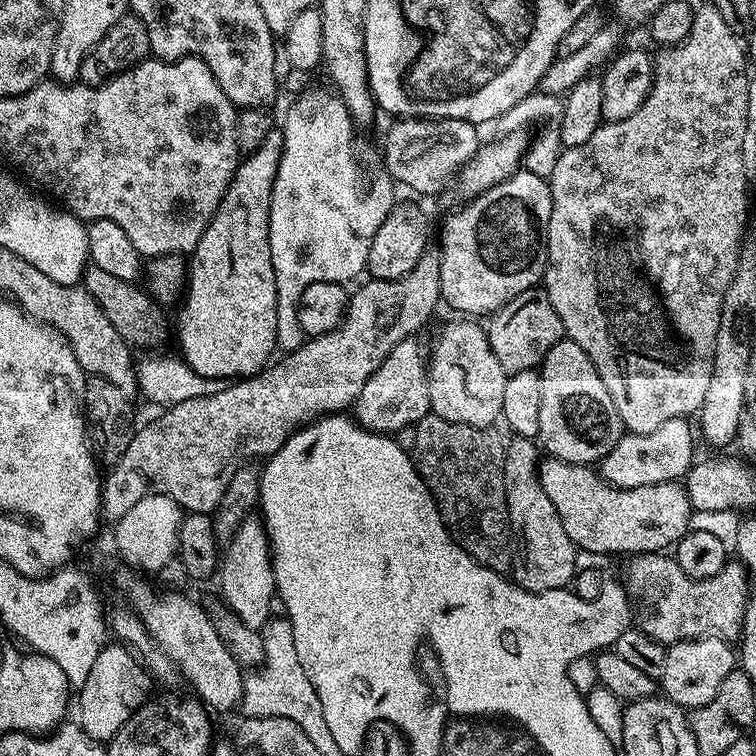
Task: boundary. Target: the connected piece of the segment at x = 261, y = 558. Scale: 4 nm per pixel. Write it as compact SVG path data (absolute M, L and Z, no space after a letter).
M249 518L242 522L242 526L238 526L238 534L234 534L234 538L226 546L226 551L223 553L222 559L218 565L218 581L220 580L220 592L224 595L223 603L226 608L234 613L242 623L248 628L255 628L257 630L263 629L268 624L272 612L272 600L274 604L274 597L276 596L276 579L274 578L274 570L272 569L272 547L268 545L268 531L264 528L264 521L260 518Z

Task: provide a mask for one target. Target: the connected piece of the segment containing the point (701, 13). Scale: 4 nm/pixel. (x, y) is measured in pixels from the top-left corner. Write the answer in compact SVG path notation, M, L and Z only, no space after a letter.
M704 2L704 4L700 5L697 3L692 9L692 14L693 22L690 26L690 32L686 34L686 38L682 38L682 42L678 42L677 44L669 44L661 47L659 49L660 53L655 53L652 62L652 89L648 97L638 106L638 110L634 110L634 114L630 114L630 118L610 120L601 123L600 128L594 130L594 134L590 134L590 138L586 138L586 142L582 142L582 146L564 148L560 155L556 157L556 165L550 177L552 209L550 210L550 222L548 223L546 233L548 254L544 266L542 287L544 293L550 298L554 310L558 310L558 318L562 318L565 337L574 342L578 342L578 346L582 346L582 350L586 350L590 362L594 362L594 370L598 374L598 378L602 378L607 392L610 393L610 398L614 402L614 410L618 410L618 418L622 418L625 429L631 434L650 434L654 430L658 430L658 426L662 426L662 422L682 420L691 417L691 412L692 415L699 413L700 407L702 406L702 398L706 398L706 389L710 386L710 374L714 370L714 344L718 338L722 302L724 301L726 290L730 286L730 282L736 273L738 258L740 257L740 245L743 244L746 239L744 226L748 222L748 180L750 180L750 173L743 168L742 140L747 132L747 102L750 85L748 68L750 68L750 61L746 55L746 48L742 43L741 37L734 30L730 30L730 26L726 26L726 21L722 18L722 14L718 14L718 10L714 10L714 6L710 2Z

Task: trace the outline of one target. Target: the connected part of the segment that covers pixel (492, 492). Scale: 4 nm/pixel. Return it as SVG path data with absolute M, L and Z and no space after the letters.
M431 414L423 416L418 423L414 426L416 430L416 437L414 438L414 446L410 453L412 457L412 463L416 465L418 474L424 479L425 486L430 490L430 494L436 500L438 510L442 514L444 519L444 525L448 528L448 532L460 545L462 550L466 550L466 554L470 554L474 560L480 563L482 566L486 566L490 570L501 574L511 573L512 562L514 559L514 553L508 549L508 536L510 540L510 521L508 518L508 503L506 502L506 486L504 485L504 450L506 447L505 437L500 437L496 433L495 427L490 428L475 428L474 426L466 426L465 424L459 424L458 422L446 422L446 418L441 416L433 416Z

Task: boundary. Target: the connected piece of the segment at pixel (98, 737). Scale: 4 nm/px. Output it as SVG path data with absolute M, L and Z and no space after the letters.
M119 642L105 643L98 654L94 667L86 682L78 690L80 696L80 729L97 742L107 742L122 730L122 726L149 699L154 680L146 671L145 665L134 655L132 649Z

